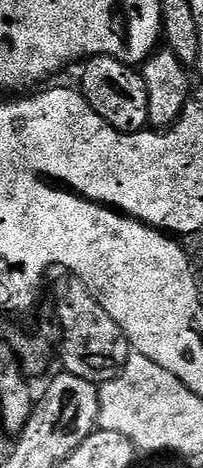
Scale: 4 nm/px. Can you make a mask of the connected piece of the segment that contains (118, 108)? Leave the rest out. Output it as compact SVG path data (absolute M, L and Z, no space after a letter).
M92 56L82 65L83 73L79 76L78 91L83 97L113 126L118 132L142 132L148 127L149 90L145 78L138 67L121 62L112 56Z

